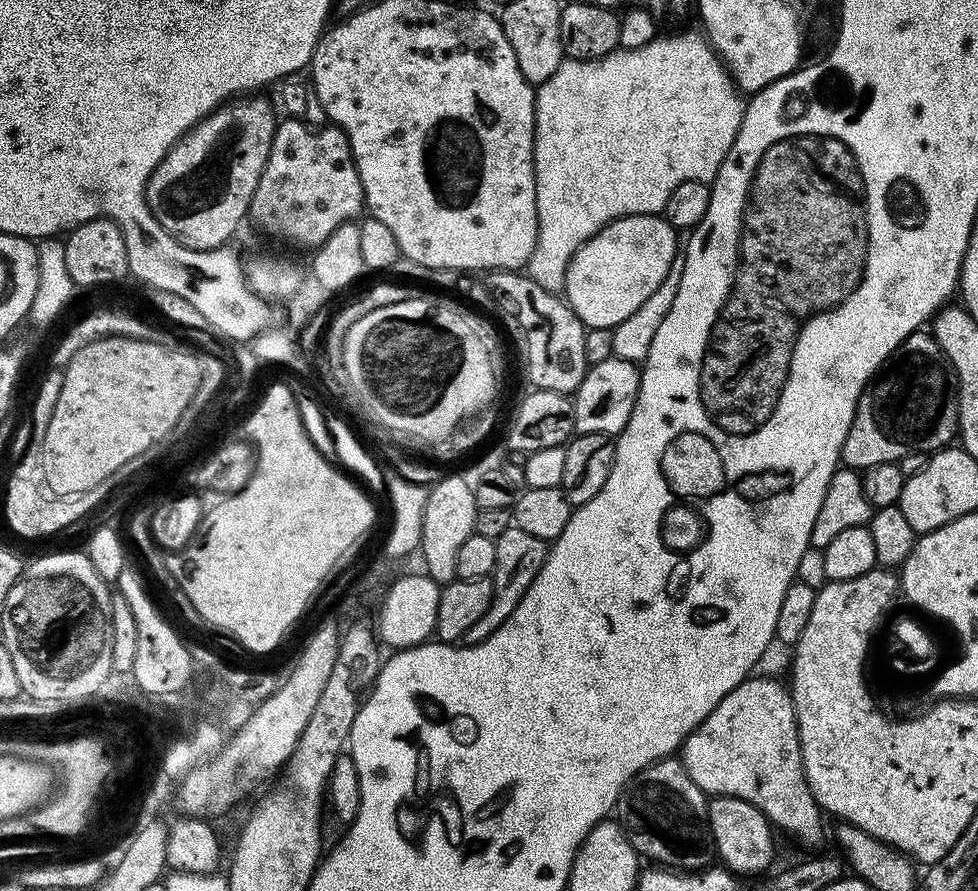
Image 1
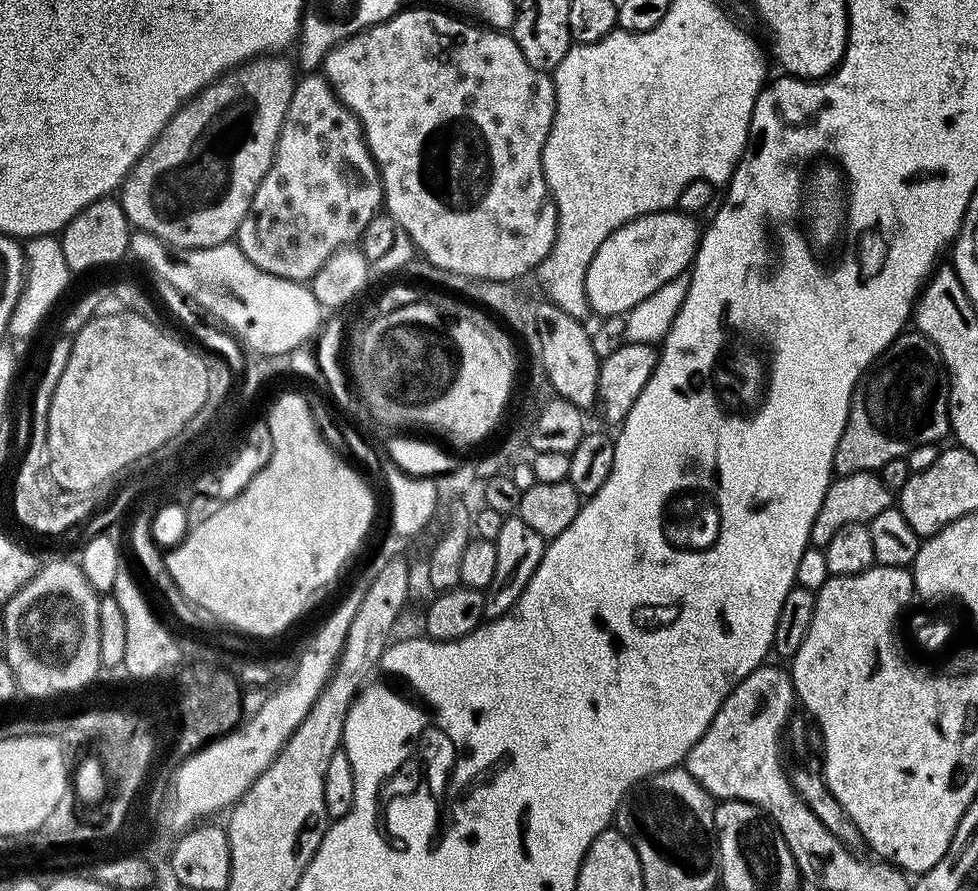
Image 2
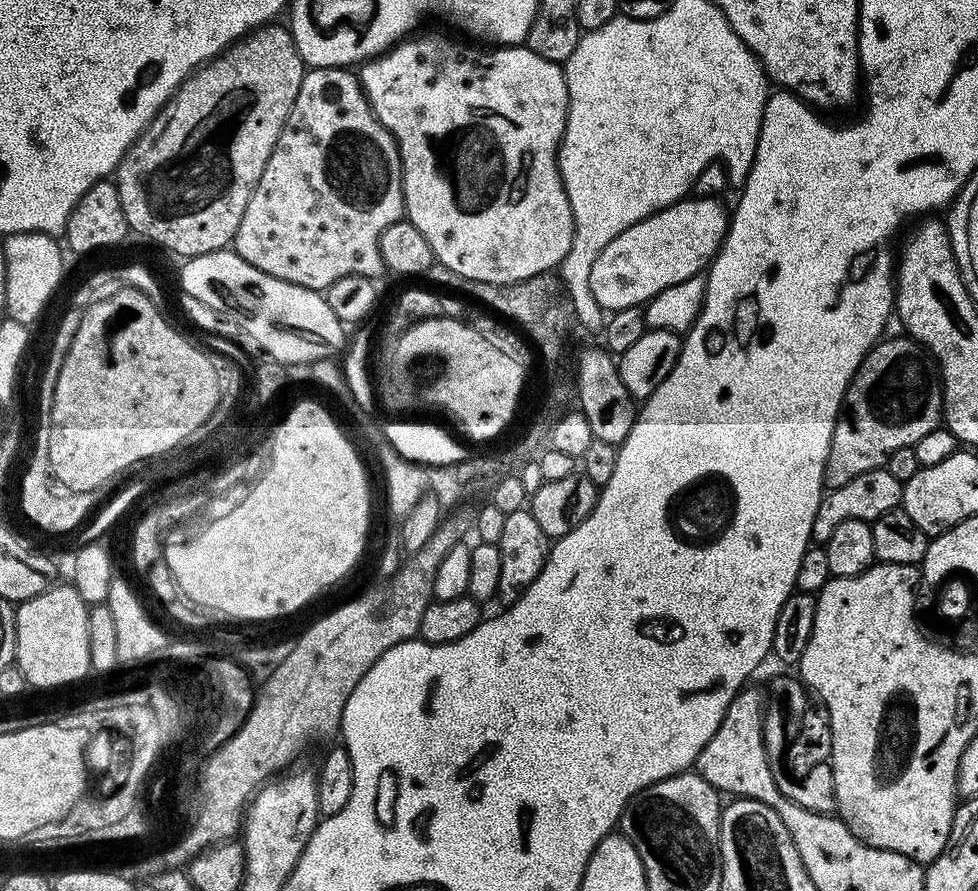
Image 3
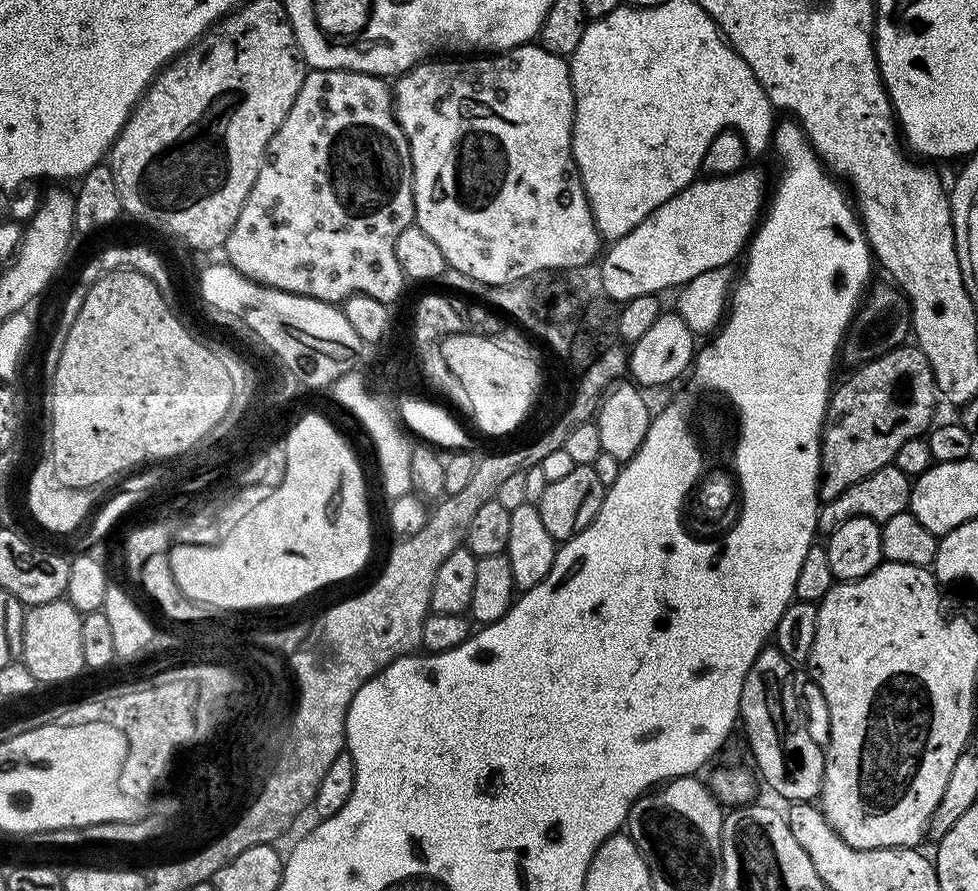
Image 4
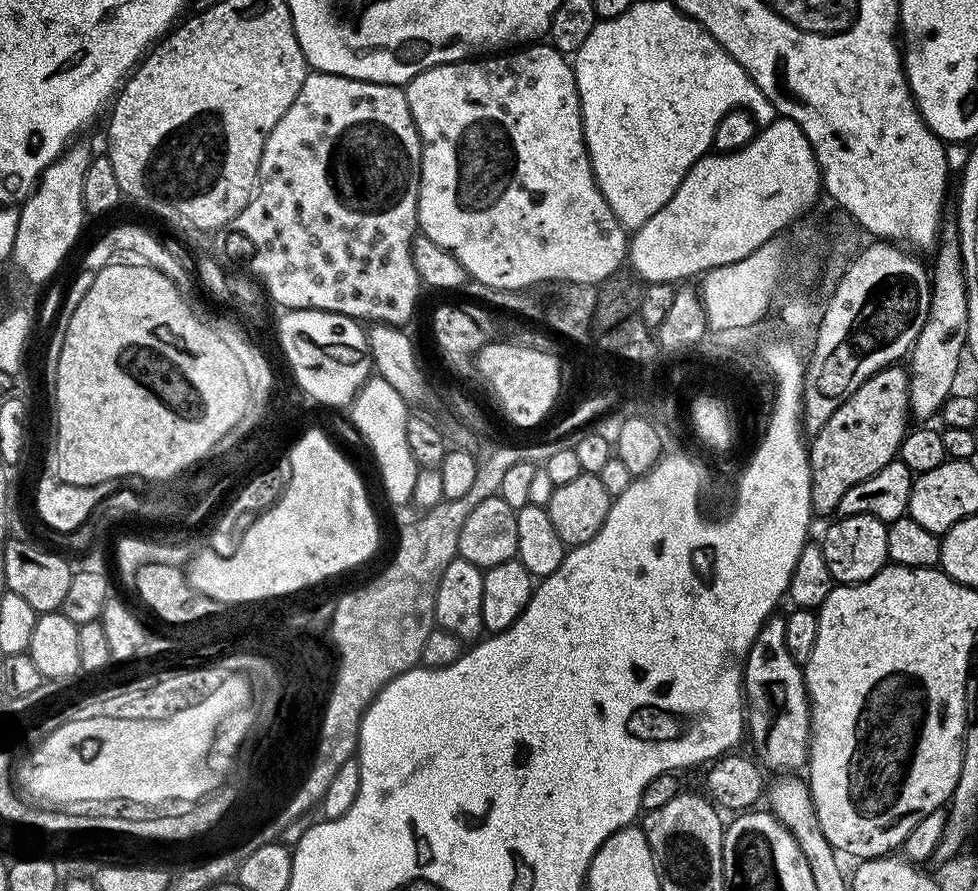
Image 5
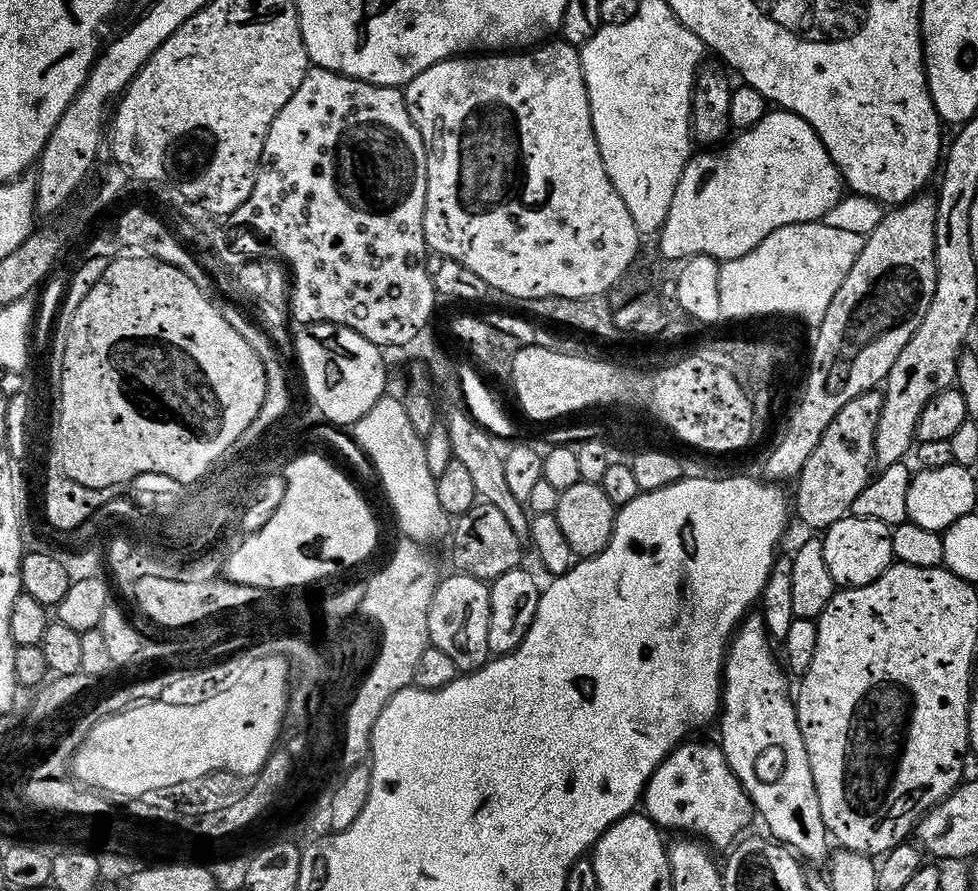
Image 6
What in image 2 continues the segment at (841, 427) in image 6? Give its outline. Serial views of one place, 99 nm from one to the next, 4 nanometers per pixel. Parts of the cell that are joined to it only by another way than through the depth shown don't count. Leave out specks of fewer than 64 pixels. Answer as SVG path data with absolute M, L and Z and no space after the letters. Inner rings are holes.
M915 330L905 331L897 336L895 342L872 361L872 365L864 371L852 391L846 426L834 450L833 469L842 476L855 472L876 472L886 466L886 462L907 457L908 452L918 446L943 441L943 436L947 437L950 432L948 385L948 368L934 342Z

